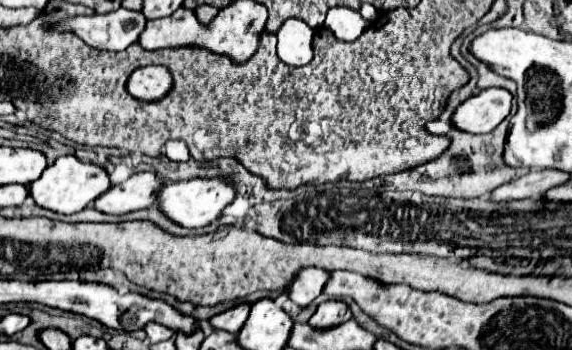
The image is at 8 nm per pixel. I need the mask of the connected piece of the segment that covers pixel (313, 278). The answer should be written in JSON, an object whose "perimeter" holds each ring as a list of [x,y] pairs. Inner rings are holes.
{"perimeter":[[[317,267],[301,269],[293,277],[293,281],[285,287],[285,291],[291,297],[291,301],[295,301],[297,305],[305,307],[305,305],[309,305],[313,299],[317,299],[323,293],[323,287],[329,281],[329,275],[331,275],[329,271],[317,269]]]}

